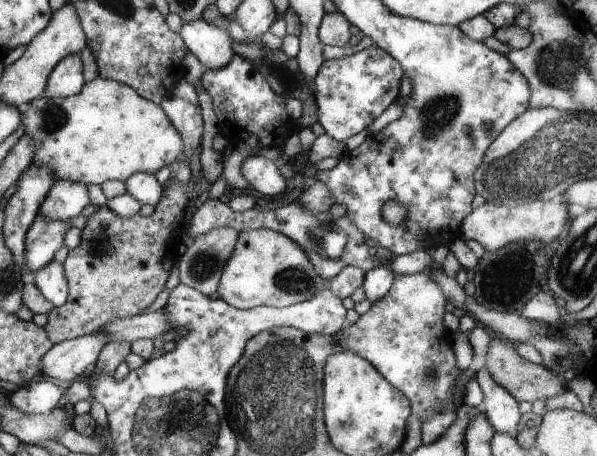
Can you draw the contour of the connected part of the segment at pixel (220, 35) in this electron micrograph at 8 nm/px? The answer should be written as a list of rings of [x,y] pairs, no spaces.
[[[202,17],[184,24],[180,33],[186,47],[208,70],[224,67],[235,54],[230,34]]]

